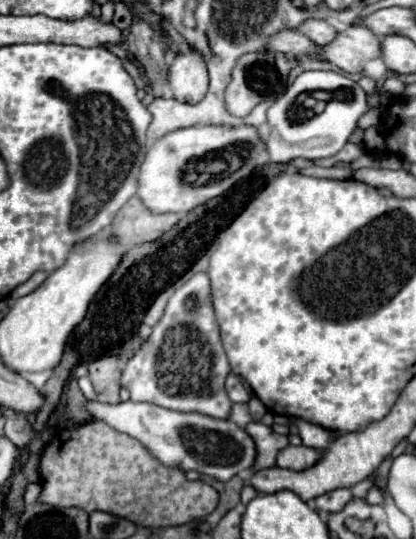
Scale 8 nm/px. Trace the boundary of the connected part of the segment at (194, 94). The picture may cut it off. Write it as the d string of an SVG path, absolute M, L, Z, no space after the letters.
M192 47L188 51L176 53L170 69L168 81L174 99L184 103L198 103L208 91L208 71L202 55Z

